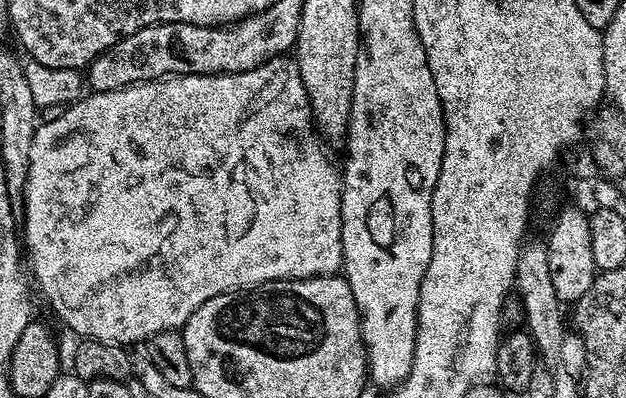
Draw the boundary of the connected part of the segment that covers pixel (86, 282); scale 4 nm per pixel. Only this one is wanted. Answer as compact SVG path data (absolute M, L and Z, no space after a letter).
M274 57L265 60L258 67L250 71L240 71L234 75L171 75L164 79L152 79L146 83L132 83L130 87L120 87L114 91L93 91L70 103L54 119L49 119L38 126L35 133L35 141L31 141L31 161L27 169L27 185L25 186L25 219L23 215L23 251L27 256L27 263L33 266L32 278L35 287L45 294L47 302L53 306L53 311L77 334L81 339L94 339L104 343L115 343L118 345L130 345L129 343L144 344L155 333L164 331L175 331L184 327L185 323L211 297L226 295L228 291L244 291L251 287L261 287L264 283L279 281L280 279L310 279L320 275L336 275L343 267L343 245L341 244L341 184L343 182L342 172L329 160L325 152L326 144L319 134L319 128L313 118L313 110L309 104L307 89L303 85L303 77L297 68L296 58Z

